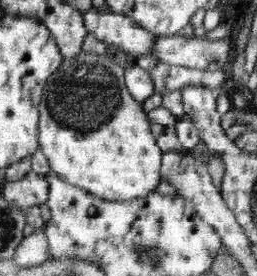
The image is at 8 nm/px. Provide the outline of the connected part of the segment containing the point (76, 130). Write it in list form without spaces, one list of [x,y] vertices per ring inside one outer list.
[[[84,50],[75,58],[65,58],[62,67],[53,75],[49,76],[45,91],[39,103],[39,149],[47,156],[49,165],[51,166],[51,172],[54,172],[59,179],[94,195],[96,199],[116,203],[147,198],[147,195],[151,195],[154,191],[157,191],[157,187],[161,185],[161,181],[163,180],[161,175],[163,150],[158,146],[156,137],[152,133],[151,123],[147,114],[142,110],[141,102],[135,101],[127,89],[125,80],[123,79],[124,71],[125,69],[115,64],[112,60]]]

